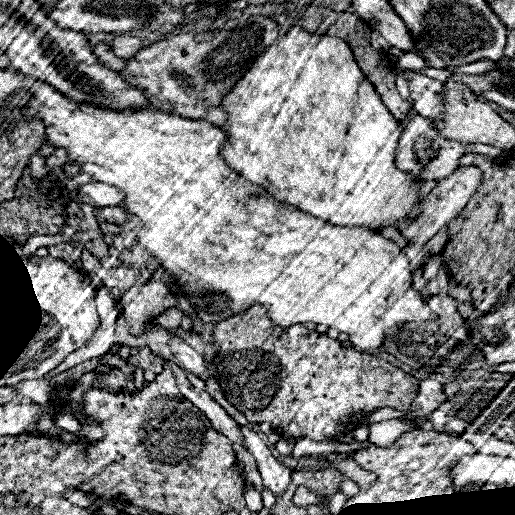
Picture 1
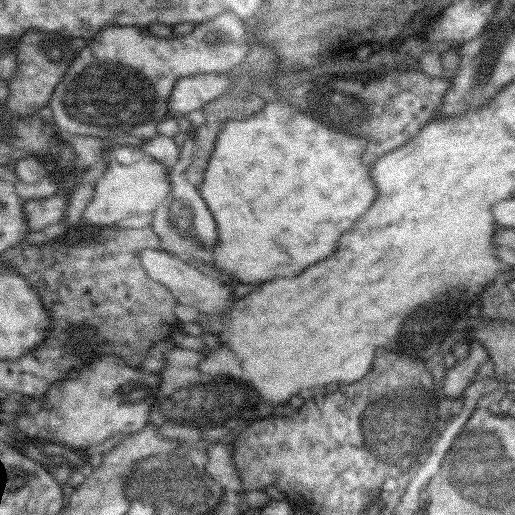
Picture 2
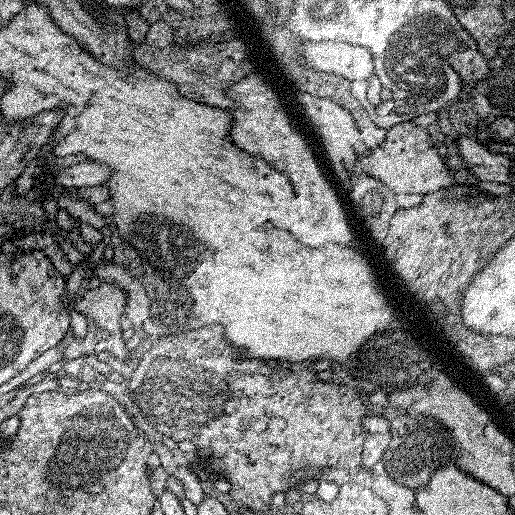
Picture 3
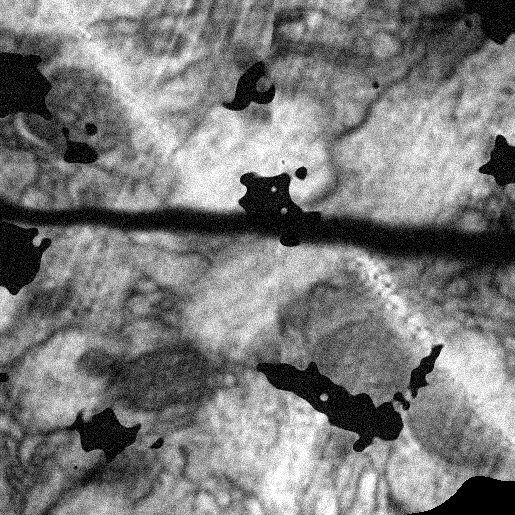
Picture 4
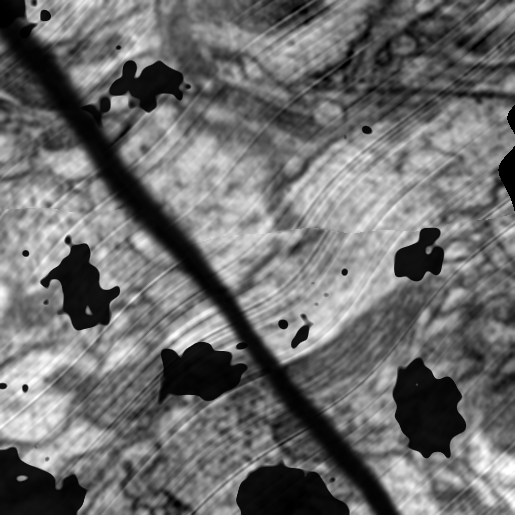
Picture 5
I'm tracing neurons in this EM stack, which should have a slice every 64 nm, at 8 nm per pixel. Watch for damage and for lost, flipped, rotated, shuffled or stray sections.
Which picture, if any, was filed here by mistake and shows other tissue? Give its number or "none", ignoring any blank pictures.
none

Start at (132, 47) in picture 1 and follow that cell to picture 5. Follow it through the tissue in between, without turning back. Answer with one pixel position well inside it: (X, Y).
(329, 115)

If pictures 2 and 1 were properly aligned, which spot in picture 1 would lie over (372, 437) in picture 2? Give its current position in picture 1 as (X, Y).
(272, 381)

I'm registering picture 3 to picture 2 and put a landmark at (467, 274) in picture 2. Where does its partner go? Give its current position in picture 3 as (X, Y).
(156, 218)

